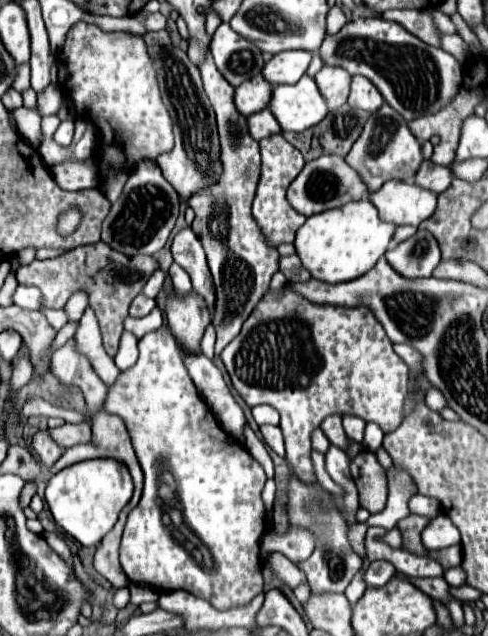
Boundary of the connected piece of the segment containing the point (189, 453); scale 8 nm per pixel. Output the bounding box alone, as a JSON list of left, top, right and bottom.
[104,327,266,609]

